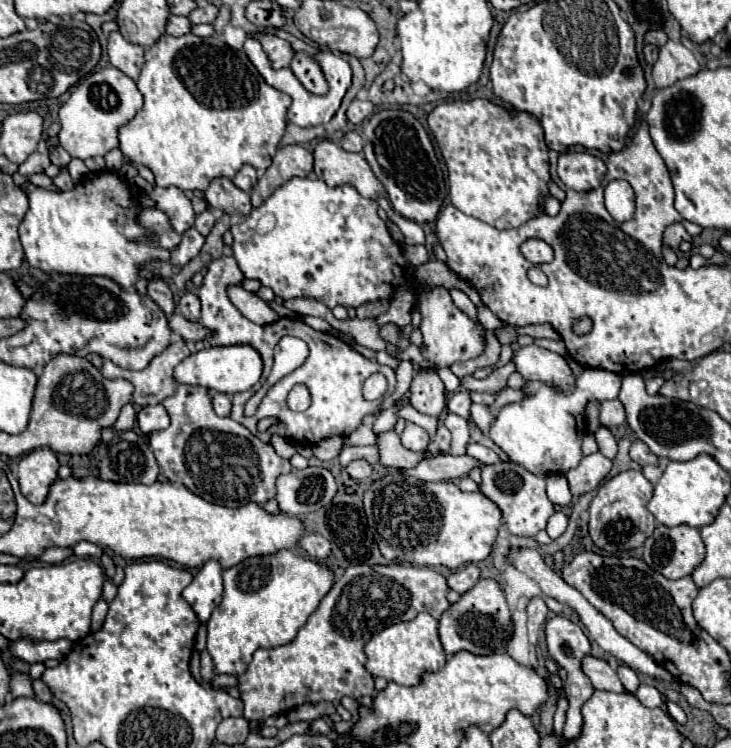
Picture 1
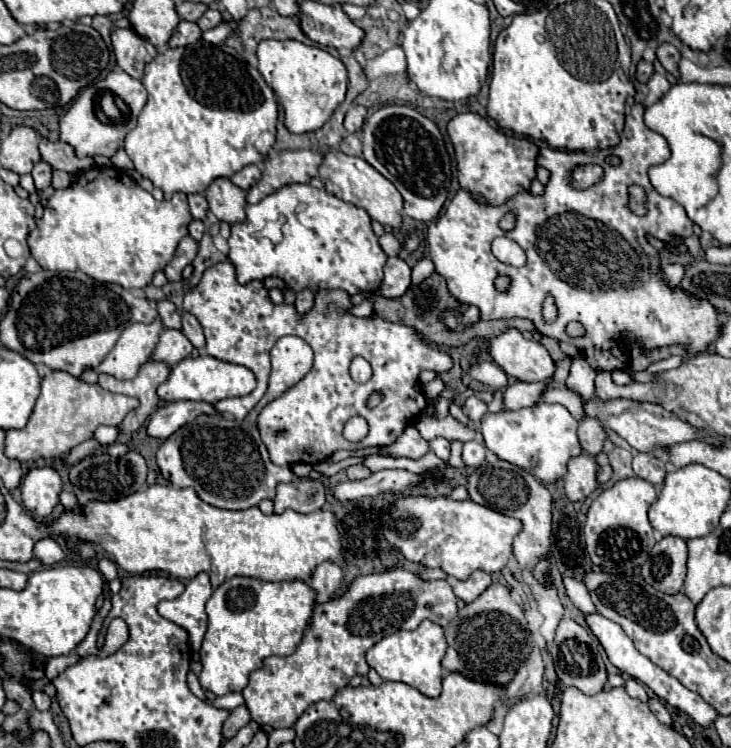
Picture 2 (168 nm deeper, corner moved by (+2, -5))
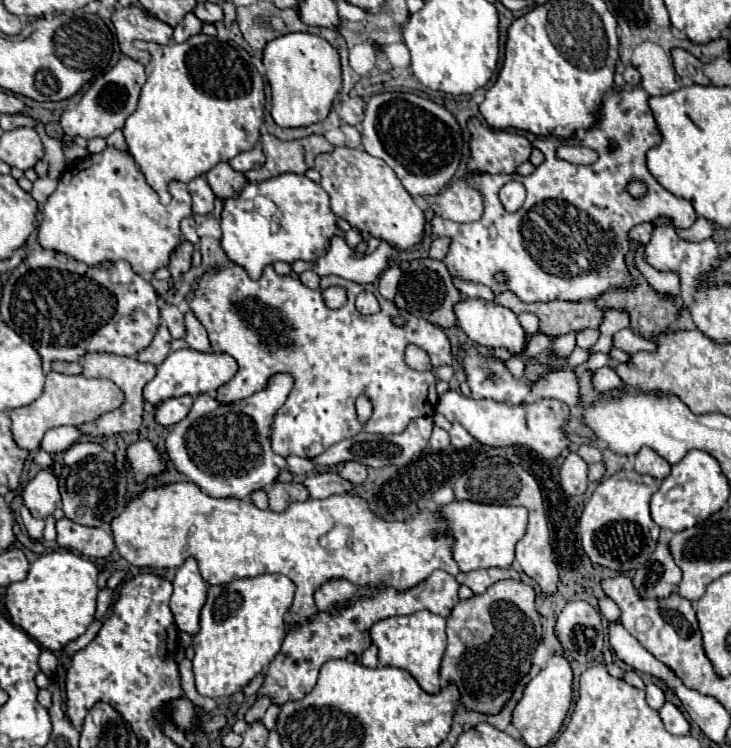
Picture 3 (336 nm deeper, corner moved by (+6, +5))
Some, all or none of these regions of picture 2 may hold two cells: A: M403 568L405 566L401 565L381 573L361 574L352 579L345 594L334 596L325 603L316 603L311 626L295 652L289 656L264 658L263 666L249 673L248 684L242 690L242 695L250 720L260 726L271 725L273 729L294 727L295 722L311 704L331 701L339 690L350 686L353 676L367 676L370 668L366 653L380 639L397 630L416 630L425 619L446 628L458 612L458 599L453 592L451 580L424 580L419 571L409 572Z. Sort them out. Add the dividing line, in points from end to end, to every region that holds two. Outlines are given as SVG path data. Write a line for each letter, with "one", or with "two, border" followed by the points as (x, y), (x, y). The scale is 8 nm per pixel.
A: one

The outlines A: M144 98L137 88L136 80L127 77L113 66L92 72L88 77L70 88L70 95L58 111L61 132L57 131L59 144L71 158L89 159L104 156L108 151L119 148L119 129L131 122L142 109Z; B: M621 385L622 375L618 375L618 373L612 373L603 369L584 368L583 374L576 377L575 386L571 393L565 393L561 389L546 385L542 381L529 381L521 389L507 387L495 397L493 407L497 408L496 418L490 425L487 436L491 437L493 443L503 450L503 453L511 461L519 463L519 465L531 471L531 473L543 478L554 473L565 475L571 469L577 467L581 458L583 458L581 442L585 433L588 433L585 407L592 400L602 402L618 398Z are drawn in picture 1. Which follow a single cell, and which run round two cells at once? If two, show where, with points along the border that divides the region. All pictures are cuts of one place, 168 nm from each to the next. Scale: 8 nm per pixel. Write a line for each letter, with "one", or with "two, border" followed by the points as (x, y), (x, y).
A: one
B: two, border (524, 388), (525, 397), (523, 399), (505, 404), (497, 409)

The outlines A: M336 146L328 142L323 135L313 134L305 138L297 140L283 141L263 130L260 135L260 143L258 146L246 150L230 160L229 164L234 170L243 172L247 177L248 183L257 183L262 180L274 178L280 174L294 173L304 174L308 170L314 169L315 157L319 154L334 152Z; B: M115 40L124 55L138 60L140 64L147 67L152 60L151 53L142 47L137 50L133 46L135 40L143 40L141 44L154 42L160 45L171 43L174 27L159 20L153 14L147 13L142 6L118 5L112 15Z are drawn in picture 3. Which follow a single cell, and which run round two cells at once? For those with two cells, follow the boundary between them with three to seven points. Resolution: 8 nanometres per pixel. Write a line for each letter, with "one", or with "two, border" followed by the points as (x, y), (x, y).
A: two, border (259, 143), (265, 159), (258, 167), (243, 172)
B: one

